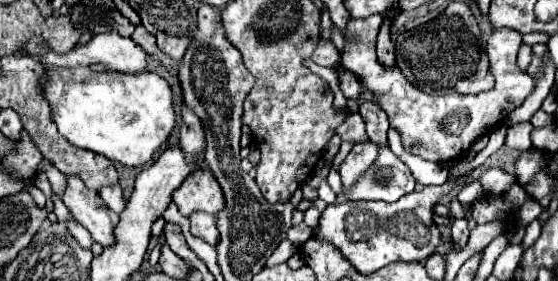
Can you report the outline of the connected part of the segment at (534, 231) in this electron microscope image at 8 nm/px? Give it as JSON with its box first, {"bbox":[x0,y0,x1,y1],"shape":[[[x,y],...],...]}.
{"bbox":[522,219,542,251],"shape":[[[534,219],[534,221],[526,227],[526,237],[524,237],[524,241],[522,241],[522,249],[524,249],[524,251],[528,251],[528,249],[536,243],[536,239],[540,237],[540,229],[542,229],[542,223],[540,223],[538,219]]]}

